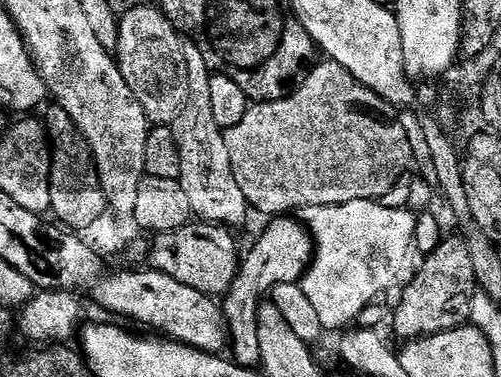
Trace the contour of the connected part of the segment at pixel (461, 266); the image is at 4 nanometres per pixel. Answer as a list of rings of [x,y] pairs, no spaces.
[[[460,237],[438,241],[432,252],[424,255],[417,275],[404,284],[402,302],[392,311],[393,330],[401,340],[425,338],[429,334],[442,334],[458,330],[473,316],[472,301],[478,289],[475,268],[471,268],[471,252]]]

